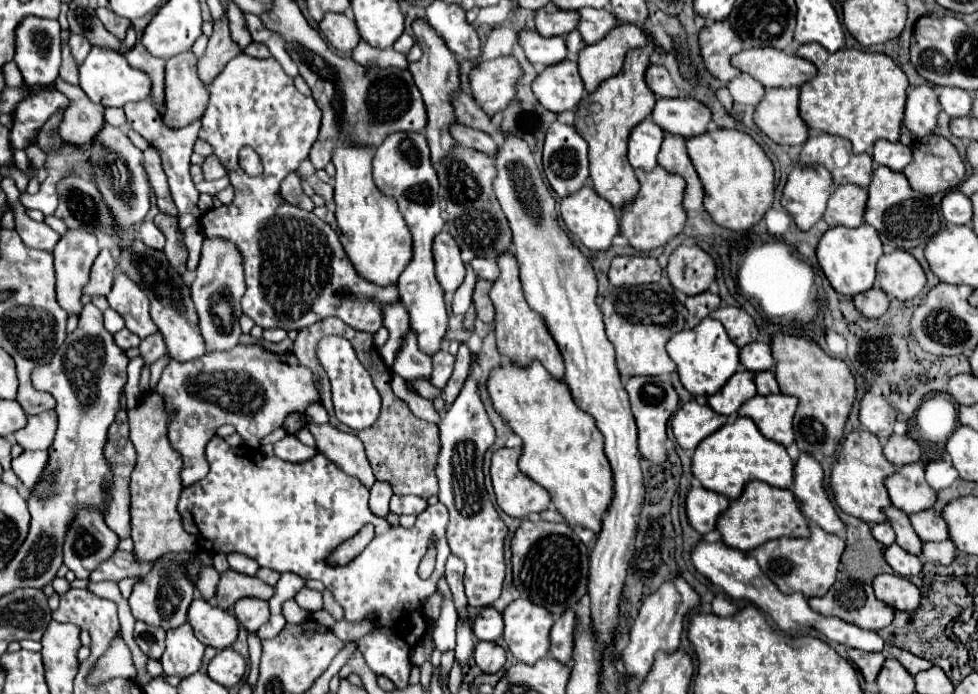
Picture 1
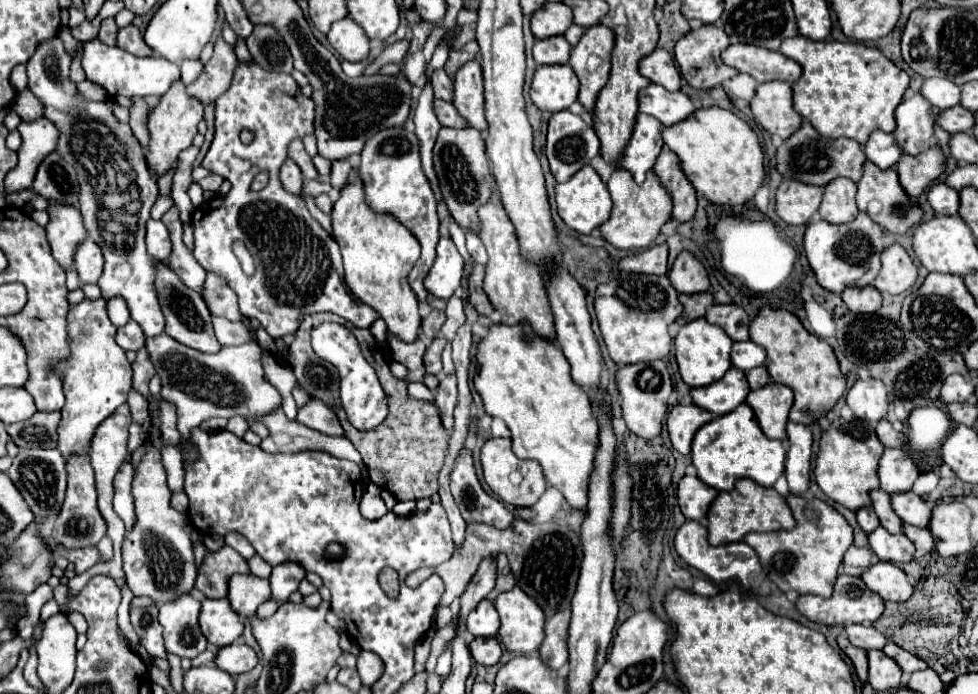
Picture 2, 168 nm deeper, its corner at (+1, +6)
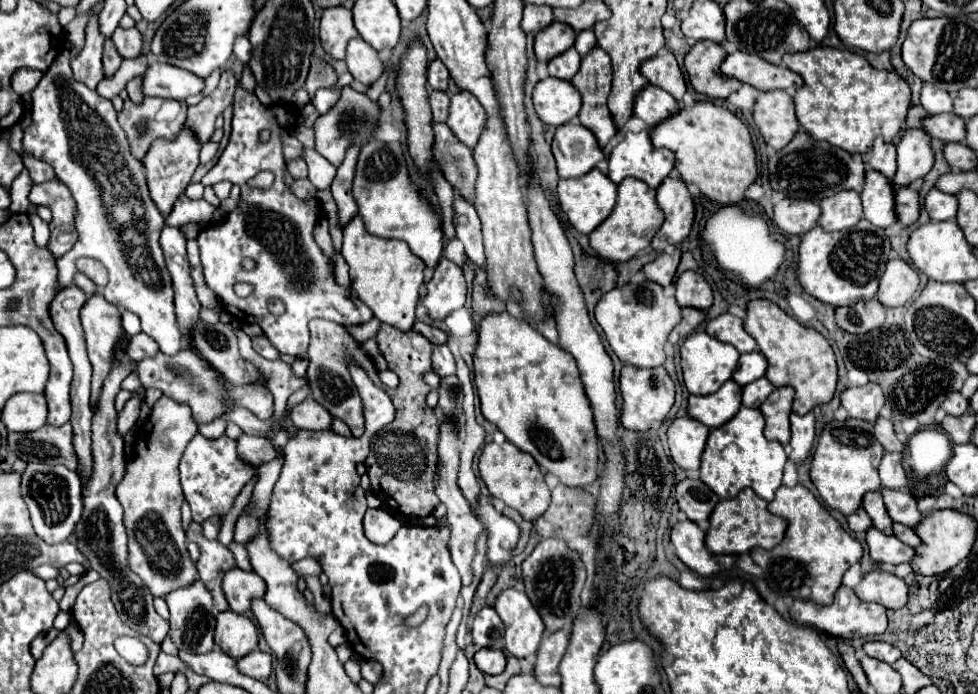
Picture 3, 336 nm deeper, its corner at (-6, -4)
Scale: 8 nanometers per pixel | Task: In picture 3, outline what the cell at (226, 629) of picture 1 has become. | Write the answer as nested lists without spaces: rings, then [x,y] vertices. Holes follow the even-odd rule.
[[[225,610],[217,614],[215,646],[233,658],[249,654],[257,646],[257,628],[249,616]]]

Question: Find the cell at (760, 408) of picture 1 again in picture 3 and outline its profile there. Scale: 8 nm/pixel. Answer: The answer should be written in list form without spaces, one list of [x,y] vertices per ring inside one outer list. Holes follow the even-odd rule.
[[[775,388],[761,404],[761,412],[765,416],[765,436],[767,440],[777,440],[783,446],[789,444],[789,416],[793,412],[793,388]]]

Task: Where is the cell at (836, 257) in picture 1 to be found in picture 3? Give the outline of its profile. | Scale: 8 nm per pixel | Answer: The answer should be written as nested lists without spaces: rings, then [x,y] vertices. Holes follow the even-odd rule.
[[[865,218],[853,228],[839,232],[825,232],[821,226],[815,226],[801,236],[797,276],[803,290],[821,302],[833,306],[857,304],[861,300],[875,298],[889,252],[891,246],[885,232],[869,224]]]

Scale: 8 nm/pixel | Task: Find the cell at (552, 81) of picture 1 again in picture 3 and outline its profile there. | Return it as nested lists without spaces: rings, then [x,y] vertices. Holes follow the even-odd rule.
[[[545,78],[533,90],[533,104],[539,118],[549,126],[571,122],[581,110],[581,94],[569,80]]]

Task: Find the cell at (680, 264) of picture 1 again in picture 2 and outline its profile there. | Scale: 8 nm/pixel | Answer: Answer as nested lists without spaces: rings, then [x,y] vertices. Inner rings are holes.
[[[690,252],[678,254],[678,258],[672,264],[672,276],[668,272],[668,278],[674,284],[674,288],[682,294],[696,294],[710,290],[710,280],[704,266]]]

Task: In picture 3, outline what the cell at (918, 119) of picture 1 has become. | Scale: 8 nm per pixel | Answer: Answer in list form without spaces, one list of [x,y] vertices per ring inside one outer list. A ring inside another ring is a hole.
[[[907,128],[897,144],[897,174],[895,184],[909,186],[921,180],[933,166],[931,136],[923,128]]]

